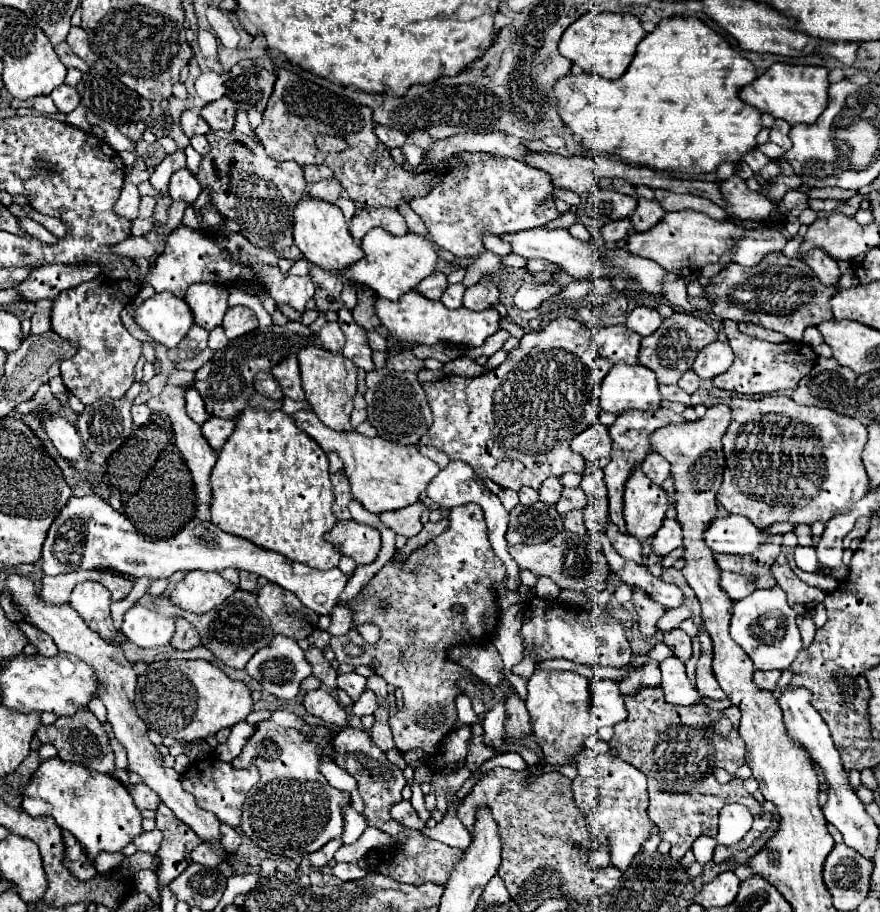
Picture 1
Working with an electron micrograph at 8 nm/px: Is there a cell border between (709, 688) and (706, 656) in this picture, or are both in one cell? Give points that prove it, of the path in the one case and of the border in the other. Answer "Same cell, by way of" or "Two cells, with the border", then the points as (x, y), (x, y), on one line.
Same cell, by way of (703, 672)

